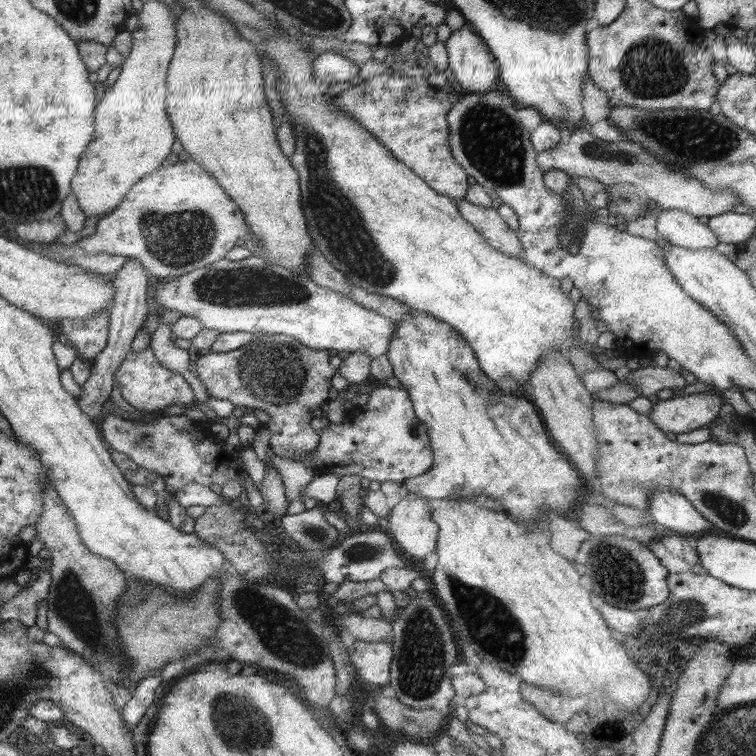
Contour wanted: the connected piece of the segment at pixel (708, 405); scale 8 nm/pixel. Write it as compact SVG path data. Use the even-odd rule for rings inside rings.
M704 391L698 394L653 399L649 412L651 422L661 432L689 432L705 426L717 417L722 395Z

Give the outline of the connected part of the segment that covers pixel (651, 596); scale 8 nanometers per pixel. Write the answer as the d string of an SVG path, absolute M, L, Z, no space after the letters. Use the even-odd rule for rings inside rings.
M597 535L579 545L573 563L583 568L583 574L591 582L591 592L595 592L605 604L625 610L636 611L655 606L667 598L667 570L659 560L635 538L629 535Z

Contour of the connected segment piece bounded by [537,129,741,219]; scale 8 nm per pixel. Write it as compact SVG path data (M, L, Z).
M576 129L567 144L559 143L551 150L539 152L537 164L543 171L561 171L571 178L582 177L584 180L598 181L612 189L617 196L621 185L624 185L624 191L627 188L636 189L645 205L656 206L660 211L679 210L696 219L733 212L735 206L741 205L731 188L720 188L720 192L713 192L698 179L687 177L687 174L679 173L677 169L665 168L665 164L649 156L647 150L641 149L639 145L625 140L615 143L601 141L591 136L587 129Z

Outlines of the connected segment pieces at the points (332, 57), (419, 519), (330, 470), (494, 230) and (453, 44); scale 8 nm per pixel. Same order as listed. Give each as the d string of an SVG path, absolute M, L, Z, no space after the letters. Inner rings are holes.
M325 52L312 60L314 81L327 85L337 82L349 82L357 76L358 70L348 58L343 58L338 52Z
M406 494L388 512L389 533L397 551L410 561L421 562L435 548L438 525L429 520L425 498Z
M375 385L364 405L353 405L341 424L329 424L318 432L318 445L300 454L300 462L312 458L312 474L356 474L373 482L402 482L425 474L434 466L431 436L428 428L415 416L409 393L401 388Z
M464 199L457 200L455 204L459 205L459 213L474 225L475 230L493 248L504 255L518 258L518 252L522 251L522 243L518 240L517 232L496 212L495 206L483 208Z
M464 24L458 30L450 32L449 37L444 41L447 55L447 73L454 76L454 81L469 93L486 93L487 90L493 90L493 84L497 82L497 63L493 62L487 54L487 48L483 50L481 40L467 30L467 24Z

